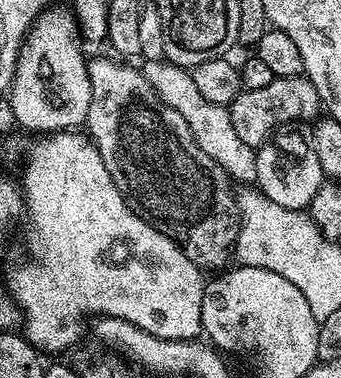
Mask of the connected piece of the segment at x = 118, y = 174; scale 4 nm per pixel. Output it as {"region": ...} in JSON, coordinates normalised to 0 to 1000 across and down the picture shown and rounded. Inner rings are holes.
{"region":[[[331,159],[258,161],[267,280],[255,357],[290,397],[314,460],[381,542],[499,624],[581,709],[657,712],[695,640],[701,590],[677,468],[584,397],[537,302],[472,267],[422,188],[399,190],[367,172],[375,167]]]}

